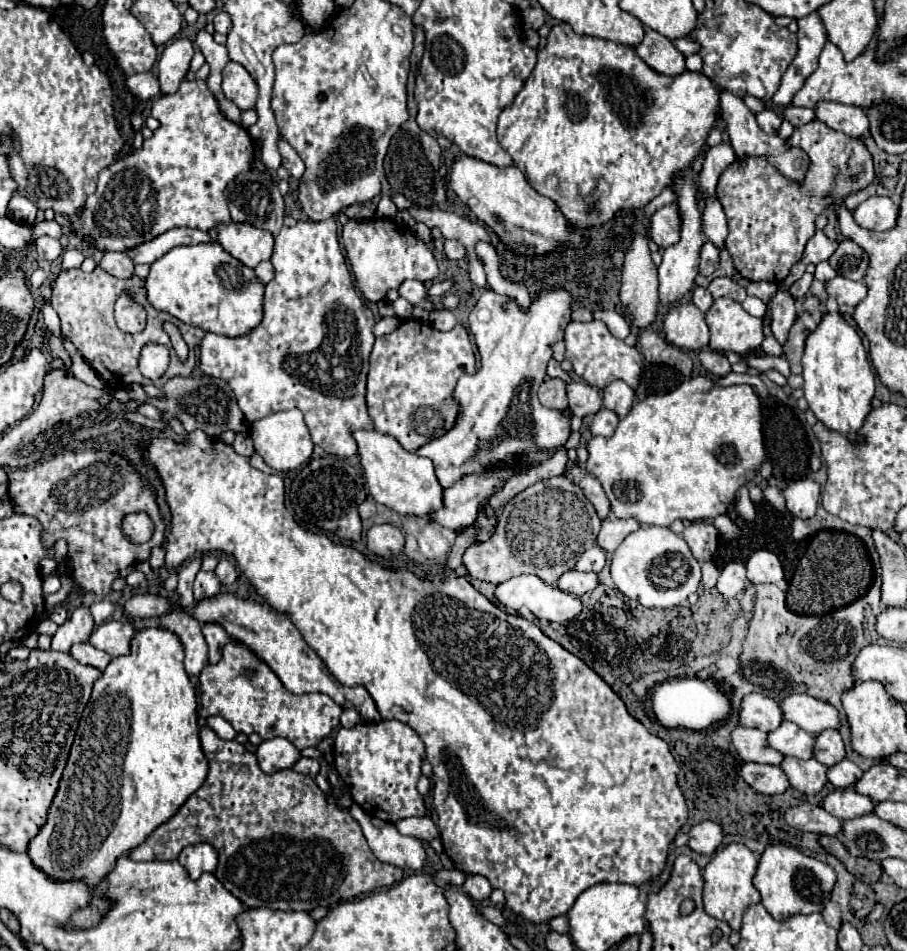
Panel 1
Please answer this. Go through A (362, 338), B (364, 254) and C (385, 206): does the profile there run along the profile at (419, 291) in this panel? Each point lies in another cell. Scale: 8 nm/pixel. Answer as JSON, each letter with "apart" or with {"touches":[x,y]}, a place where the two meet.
{"A":"apart","B":{"touches":[413,279]},"C":"apart"}

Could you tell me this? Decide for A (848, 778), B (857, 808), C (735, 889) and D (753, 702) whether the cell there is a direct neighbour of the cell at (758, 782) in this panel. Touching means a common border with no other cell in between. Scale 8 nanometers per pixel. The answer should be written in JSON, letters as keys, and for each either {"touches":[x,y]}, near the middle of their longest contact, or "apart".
{"A":"apart","B":"apart","C":"apart","D":"apart"}

